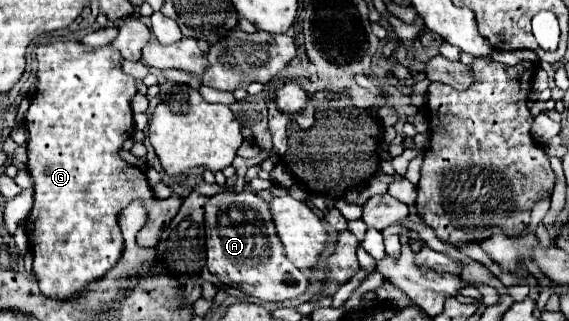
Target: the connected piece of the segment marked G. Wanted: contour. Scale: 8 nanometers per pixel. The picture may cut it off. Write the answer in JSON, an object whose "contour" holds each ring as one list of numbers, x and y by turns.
{"contour":[[62,40,62,42,54,42,54,44,44,44,38,48,36,52,36,58,38,58,38,74,36,74,36,94,34,94,34,100,32,100,32,106,28,110,28,120,26,120,26,126,28,126,28,132,30,132,30,140,28,140,28,170,34,178,34,208,30,212,30,218,26,222,28,226,28,240,30,240,30,250,34,252,34,272,40,280,40,290,44,296,50,296,50,298,60,298,60,300,66,300,66,298,72,298,74,294,80,292,82,286,86,286,88,282,94,282,96,278,104,276,104,272,108,272,120,258,122,254,122,248,124,248,124,242,122,242,122,234,120,234,120,228,118,228,118,214,134,200,140,200,146,210,148,210,148,220,146,224,142,226,140,230,140,244,142,246,156,246,158,240,160,240,160,234,162,230,172,222,172,218,178,214,180,210,180,204,182,200,178,196,172,196,168,200,156,200,150,186,148,186,148,180,146,180,146,174,138,168,138,166,132,166,128,162,124,162,120,156,118,156,118,150,122,148,124,140,128,140,132,134,134,134,134,118,132,118,132,108,130,108,130,102,132,98,136,96,138,88,136,88,136,80,128,74,122,72,122,56,118,50,114,50,112,46,104,46,104,48,86,48,82,46,80,42,76,40]]}

